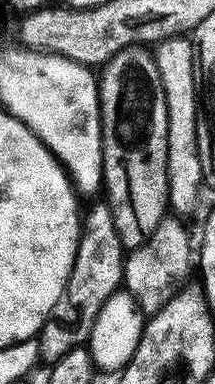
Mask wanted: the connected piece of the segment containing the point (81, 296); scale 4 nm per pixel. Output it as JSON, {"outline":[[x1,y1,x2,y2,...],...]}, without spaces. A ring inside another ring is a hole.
{"outline":[[94,204,90,213,85,213,84,227,78,238,78,253,66,283,66,289,58,299,53,318,47,320,45,326,37,334,38,359,43,365,56,363,64,354,68,354,76,346,74,332,85,337,89,333,94,319,98,316,107,298,117,291,124,280,124,251,122,252,122,236,118,233,118,224,114,221,114,212,106,204]]}

